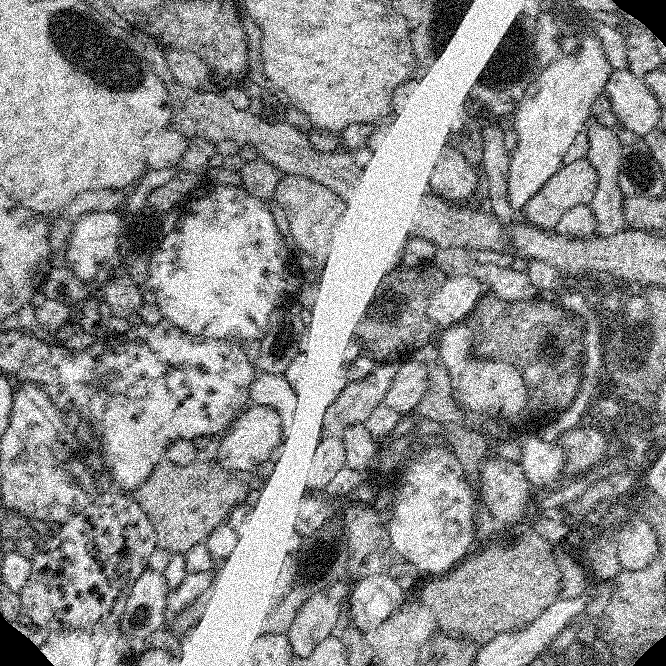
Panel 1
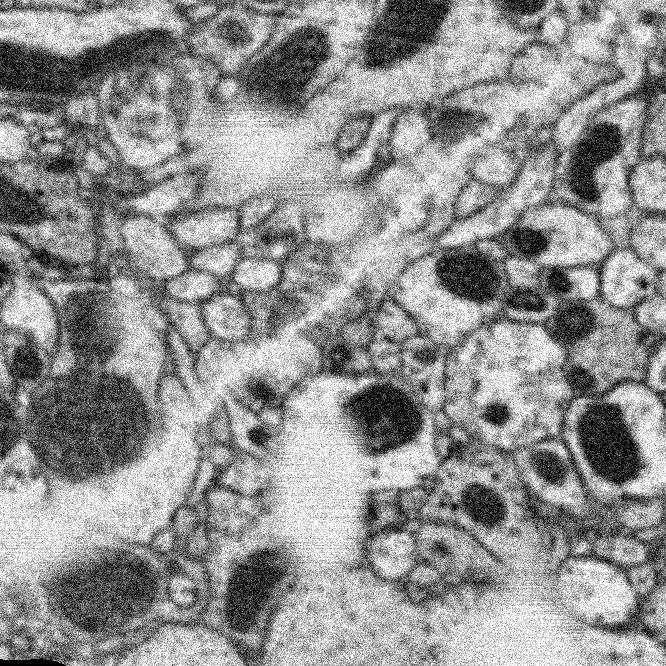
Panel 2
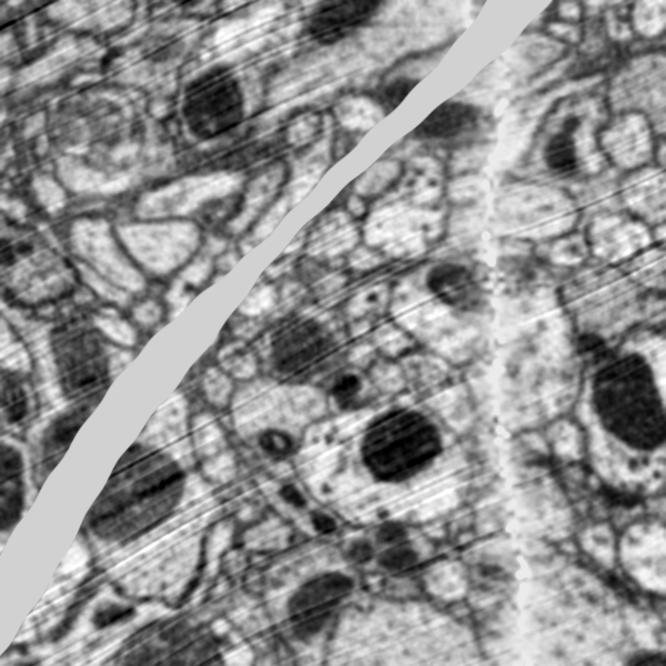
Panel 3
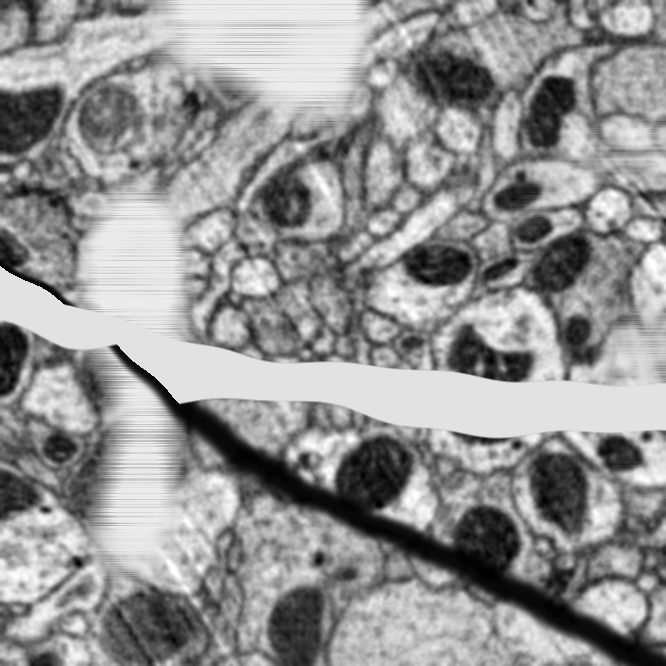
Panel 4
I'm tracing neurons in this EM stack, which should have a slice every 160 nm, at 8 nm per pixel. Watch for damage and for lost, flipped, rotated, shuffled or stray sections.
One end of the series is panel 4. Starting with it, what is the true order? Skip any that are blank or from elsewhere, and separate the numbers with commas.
4, 2, 3, 1

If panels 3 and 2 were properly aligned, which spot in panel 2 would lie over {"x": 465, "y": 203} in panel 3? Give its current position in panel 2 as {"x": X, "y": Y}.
{"x": 486, "y": 198}

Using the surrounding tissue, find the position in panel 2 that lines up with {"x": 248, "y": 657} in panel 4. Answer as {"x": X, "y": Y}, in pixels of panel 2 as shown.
{"x": 196, "y": 614}

